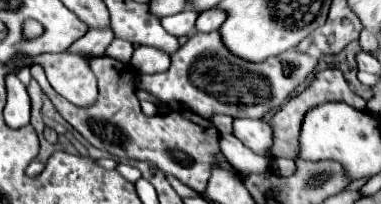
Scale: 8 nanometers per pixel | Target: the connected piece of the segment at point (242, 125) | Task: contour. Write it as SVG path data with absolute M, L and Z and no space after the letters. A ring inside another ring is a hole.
M235 119L233 135L253 153L267 153L271 147L271 129L263 119Z

